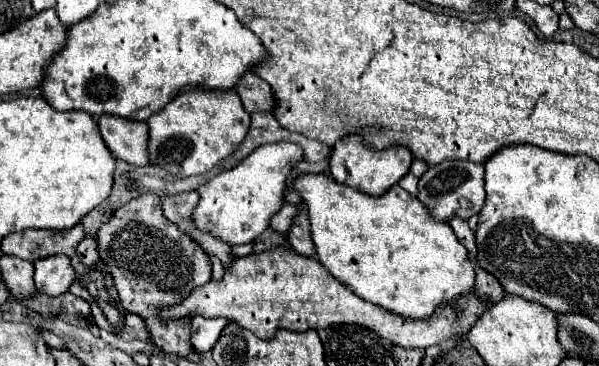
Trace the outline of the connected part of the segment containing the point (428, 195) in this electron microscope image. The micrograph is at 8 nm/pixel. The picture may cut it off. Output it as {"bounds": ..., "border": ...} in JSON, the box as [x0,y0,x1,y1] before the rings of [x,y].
{"bounds":[418,160,484,222],"border":[[[446,160],[428,168],[418,182],[418,200],[422,200],[430,216],[438,222],[448,222],[454,216],[468,220],[474,214],[480,214],[484,206],[484,166],[462,160]]]}

